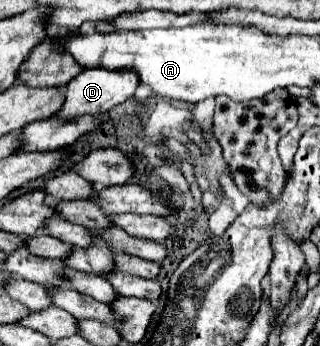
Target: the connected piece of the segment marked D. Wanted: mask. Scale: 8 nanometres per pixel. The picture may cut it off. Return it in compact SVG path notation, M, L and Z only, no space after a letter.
M91 68L91 72L83 70L75 80L71 80L67 84L67 100L57 116L61 116L61 118L63 116L77 118L83 114L99 116L99 114L111 110L113 106L129 100L135 94L137 84L139 84L139 76L135 76L135 72L103 72L103 68Z

